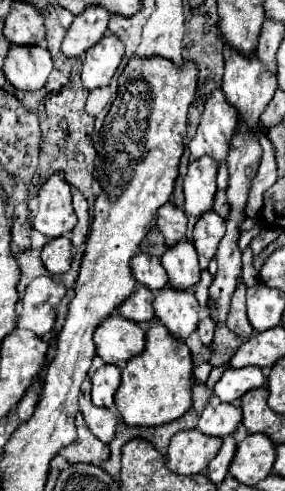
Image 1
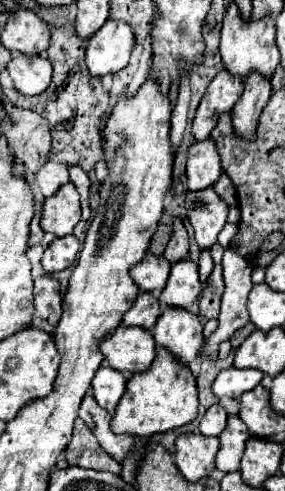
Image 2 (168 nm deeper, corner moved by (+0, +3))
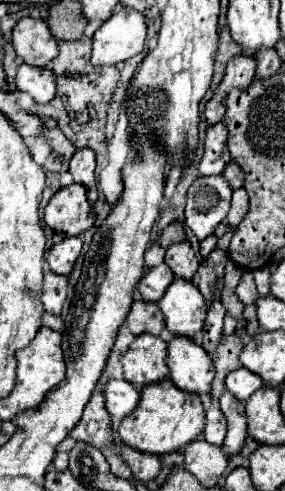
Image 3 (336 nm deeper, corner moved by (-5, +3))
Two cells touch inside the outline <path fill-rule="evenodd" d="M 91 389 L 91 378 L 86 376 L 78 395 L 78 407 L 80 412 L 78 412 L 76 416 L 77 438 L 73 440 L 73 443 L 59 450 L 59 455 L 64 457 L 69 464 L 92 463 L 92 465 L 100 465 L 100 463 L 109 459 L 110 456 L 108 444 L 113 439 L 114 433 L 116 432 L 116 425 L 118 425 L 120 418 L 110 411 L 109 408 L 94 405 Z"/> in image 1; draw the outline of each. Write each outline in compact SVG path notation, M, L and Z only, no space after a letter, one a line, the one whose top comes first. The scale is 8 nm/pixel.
M86 376L78 395L78 407L91 433L103 443L109 444L116 432L116 425L118 425L120 418L110 411L109 408L94 405L91 389L91 378Z
M78 412L76 416L77 438L73 443L59 450L59 455L69 463L92 463L100 465L109 459L110 450L108 444L97 439L89 426L86 426L83 414Z

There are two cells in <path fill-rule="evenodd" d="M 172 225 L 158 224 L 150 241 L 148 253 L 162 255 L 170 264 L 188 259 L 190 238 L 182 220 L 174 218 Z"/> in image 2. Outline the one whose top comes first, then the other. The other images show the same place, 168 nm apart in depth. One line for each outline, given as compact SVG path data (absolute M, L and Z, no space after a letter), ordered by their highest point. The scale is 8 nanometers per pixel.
M174 218L172 221L171 239L167 243L162 256L173 265L176 262L188 259L190 238L182 220Z
M158 224L158 228L155 232L155 235L150 241L150 246L148 248L148 253L154 255L162 255L165 251L167 243L171 239L172 235L172 225L169 224Z

